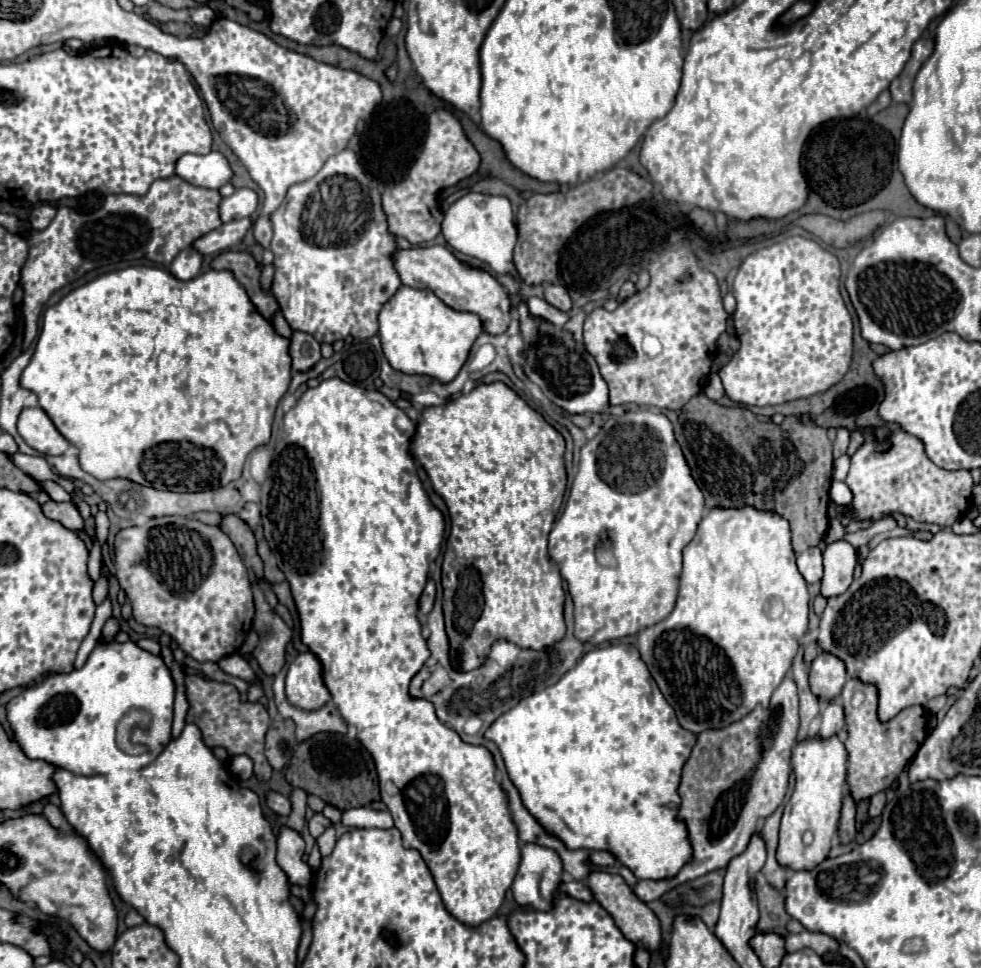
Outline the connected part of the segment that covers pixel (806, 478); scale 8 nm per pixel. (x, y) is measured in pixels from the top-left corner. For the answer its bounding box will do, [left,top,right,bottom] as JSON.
[675,392,833,554]

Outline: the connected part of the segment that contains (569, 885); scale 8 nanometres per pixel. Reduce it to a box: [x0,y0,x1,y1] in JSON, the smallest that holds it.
[559,880,593,902]

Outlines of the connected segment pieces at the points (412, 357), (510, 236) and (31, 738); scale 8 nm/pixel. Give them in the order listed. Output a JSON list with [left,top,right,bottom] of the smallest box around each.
[[379,286,483,384],[443,192,519,278],[7,642,175,776]]

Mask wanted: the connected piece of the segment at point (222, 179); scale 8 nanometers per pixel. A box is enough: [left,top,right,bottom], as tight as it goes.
[175,152,231,188]

